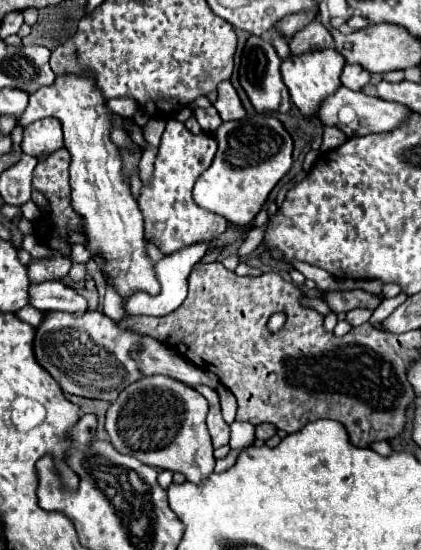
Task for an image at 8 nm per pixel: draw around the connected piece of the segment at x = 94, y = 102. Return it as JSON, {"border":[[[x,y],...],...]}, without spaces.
{"border":[[[59,75],[57,83],[51,87],[39,89],[29,97],[29,105],[21,117],[21,125],[29,125],[31,121],[43,119],[43,117],[55,117],[63,125],[65,133],[65,147],[71,153],[71,205],[77,209],[77,213],[85,219],[85,235],[87,235],[87,247],[91,253],[103,253],[107,257],[107,273],[121,293],[121,297],[127,297],[135,291],[151,291],[159,293],[159,281],[153,273],[153,263],[145,255],[145,235],[143,235],[143,217],[137,207],[137,201],[131,197],[129,185],[121,177],[121,159],[117,153],[117,147],[109,141],[111,131],[111,111],[105,107],[105,99],[101,97],[101,91],[95,87],[91,77],[77,77],[77,75]]]}

